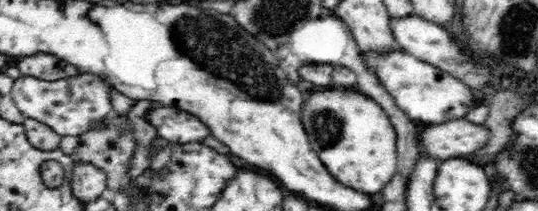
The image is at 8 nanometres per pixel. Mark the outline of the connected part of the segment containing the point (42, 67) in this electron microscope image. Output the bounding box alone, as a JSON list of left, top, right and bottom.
[18,53,81,81]

